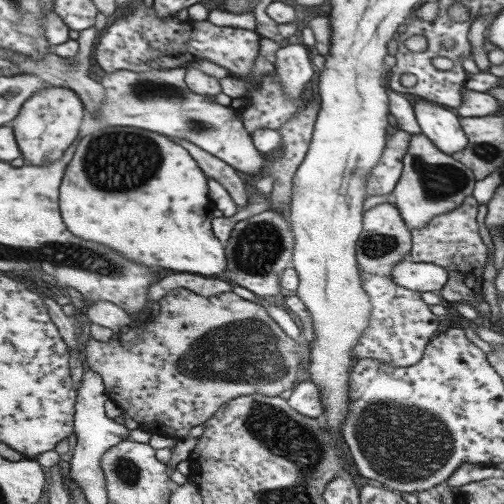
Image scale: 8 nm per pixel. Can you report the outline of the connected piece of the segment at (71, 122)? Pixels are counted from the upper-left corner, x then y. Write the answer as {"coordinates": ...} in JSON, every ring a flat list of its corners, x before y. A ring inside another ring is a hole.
{"coordinates":[[45,87,29,100,15,120,11,121,23,158,33,164,49,164,61,158,67,148,77,140,86,106,77,91,69,87]]}

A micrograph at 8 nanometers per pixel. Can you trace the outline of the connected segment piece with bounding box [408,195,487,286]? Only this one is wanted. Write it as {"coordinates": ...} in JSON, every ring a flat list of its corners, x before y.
{"coordinates":[[469,195,462,204,449,213,440,214,433,218,423,229,411,232,413,248,408,253,411,262,431,262,449,273,449,280,456,282,456,286,465,286,471,278,478,278,482,274,487,258,487,248,483,244,476,222,478,203]]}

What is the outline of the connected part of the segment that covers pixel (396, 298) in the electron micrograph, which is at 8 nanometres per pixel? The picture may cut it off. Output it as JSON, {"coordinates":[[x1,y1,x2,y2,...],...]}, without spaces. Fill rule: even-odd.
{"coordinates":[[369,274,361,279,361,286,369,296,373,310,369,313,368,328,364,329,353,347,353,356,357,359,373,358,395,367,415,365,437,330,437,316,429,312,429,305,425,304,419,291,397,285,391,275]]}

